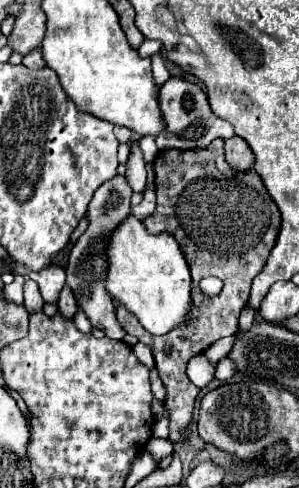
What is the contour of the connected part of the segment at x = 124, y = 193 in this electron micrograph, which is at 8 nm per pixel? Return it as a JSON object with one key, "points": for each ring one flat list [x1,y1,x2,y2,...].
{"points":[[114,176,110,182,106,182,104,186,100,186,96,190,96,194,88,206,90,226,74,244,68,266,66,266,66,274,68,274,66,284,72,288,78,306,86,312,86,316,94,328,100,328,108,338,114,338,114,340,122,340,126,332,118,324,118,320,114,316,112,298,104,290,104,274,106,274,104,250,108,244,108,236,114,232,116,224,120,224,122,218,130,212,130,196,132,196,132,190,128,190,128,182,124,176]]}

